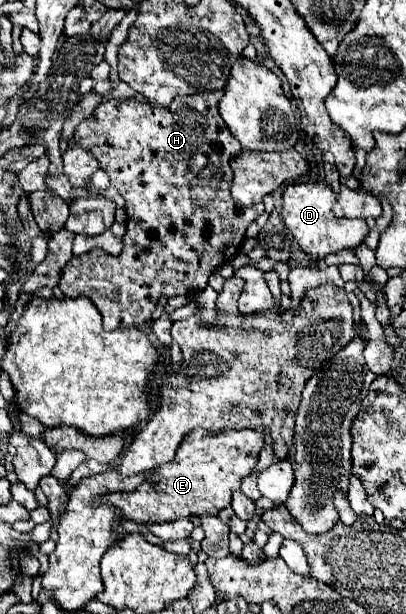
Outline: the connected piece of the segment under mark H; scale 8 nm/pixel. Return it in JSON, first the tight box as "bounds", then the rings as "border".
{"bounds":[59,91,263,331],"border":[[[209,91],[209,93],[203,93],[203,95],[191,95],[187,99],[175,99],[175,103],[171,103],[171,107],[147,107],[143,101],[117,101],[117,99],[111,99],[111,101],[105,101],[101,103],[97,109],[95,109],[95,119],[89,117],[85,121],[81,121],[75,129],[75,143],[85,147],[87,151],[91,151],[91,155],[99,161],[101,169],[105,169],[109,173],[109,179],[111,179],[111,185],[117,187],[117,191],[121,193],[121,197],[125,199],[125,213],[127,213],[127,233],[125,233],[125,247],[121,251],[121,255],[113,257],[113,255],[107,255],[105,251],[101,249],[91,249],[89,253],[83,253],[79,257],[73,257],[65,269],[63,269],[63,279],[59,281],[61,283],[61,291],[63,295],[67,297],[81,297],[81,295],[87,295],[95,305],[97,309],[101,311],[103,315],[103,329],[105,331],[113,331],[117,327],[131,327],[131,325],[143,325],[145,321],[149,321],[151,313],[155,311],[155,305],[157,305],[157,299],[161,295],[167,295],[167,297],[173,297],[173,295],[193,295],[193,293],[199,293],[205,289],[207,285],[207,279],[209,275],[221,267],[223,263],[229,263],[241,249],[241,243],[245,239],[245,231],[249,227],[251,221],[255,221],[261,213],[263,213],[263,207],[239,207],[233,197],[231,197],[231,181],[233,181],[233,171],[229,167],[229,159],[231,157],[237,157],[243,149],[239,147],[239,141],[231,135],[231,131],[227,131],[227,125],[223,123],[223,119],[219,119],[219,99],[223,97],[223,91]]]}

